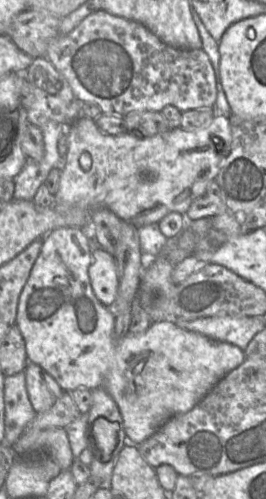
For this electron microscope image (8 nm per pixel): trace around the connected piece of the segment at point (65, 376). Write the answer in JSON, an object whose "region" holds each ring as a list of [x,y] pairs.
{"region":[[[59,227],[50,231],[43,238],[40,254],[38,255],[31,269],[28,280],[21,291],[17,308],[16,325],[19,327],[23,336],[28,361],[39,365],[48,372],[61,386],[63,391],[72,392],[79,388],[86,388],[89,390],[98,387],[104,388],[114,399],[121,412],[127,441],[134,445],[138,445],[152,436],[170,418],[192,410],[222,378],[244,362],[246,355],[243,350],[233,344],[213,340],[202,334],[183,329],[179,327],[174,320],[153,322],[150,327],[140,335],[127,333],[124,337],[115,339],[113,334],[115,325],[114,312],[111,308],[104,306],[98,300],[91,286],[88,269],[92,262],[92,250],[93,243],[89,238],[86,229],[80,229],[77,227]]]}

